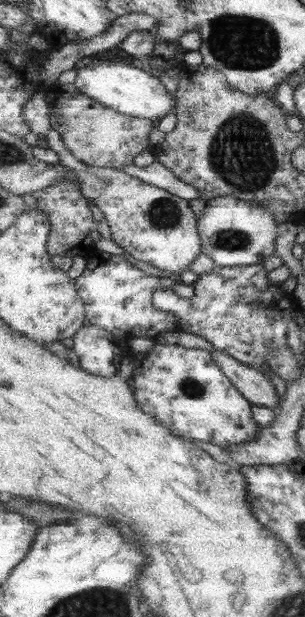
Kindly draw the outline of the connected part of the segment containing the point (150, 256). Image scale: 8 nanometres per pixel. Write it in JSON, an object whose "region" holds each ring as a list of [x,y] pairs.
{"region":[[[42,87],[36,89],[30,100],[26,101],[24,113],[27,123],[31,126],[33,133],[46,135],[47,144],[60,157],[59,164],[69,167],[75,173],[83,197],[93,201],[109,222],[113,233],[112,241],[133,258],[160,269],[164,277],[174,277],[175,273],[189,270],[193,261],[202,252],[202,235],[198,230],[198,217],[189,206],[189,201],[158,186],[143,182],[140,178],[120,169],[97,168],[76,158],[62,140],[62,135],[53,129],[50,120],[51,102],[48,100],[48,95],[48,89]]]}

